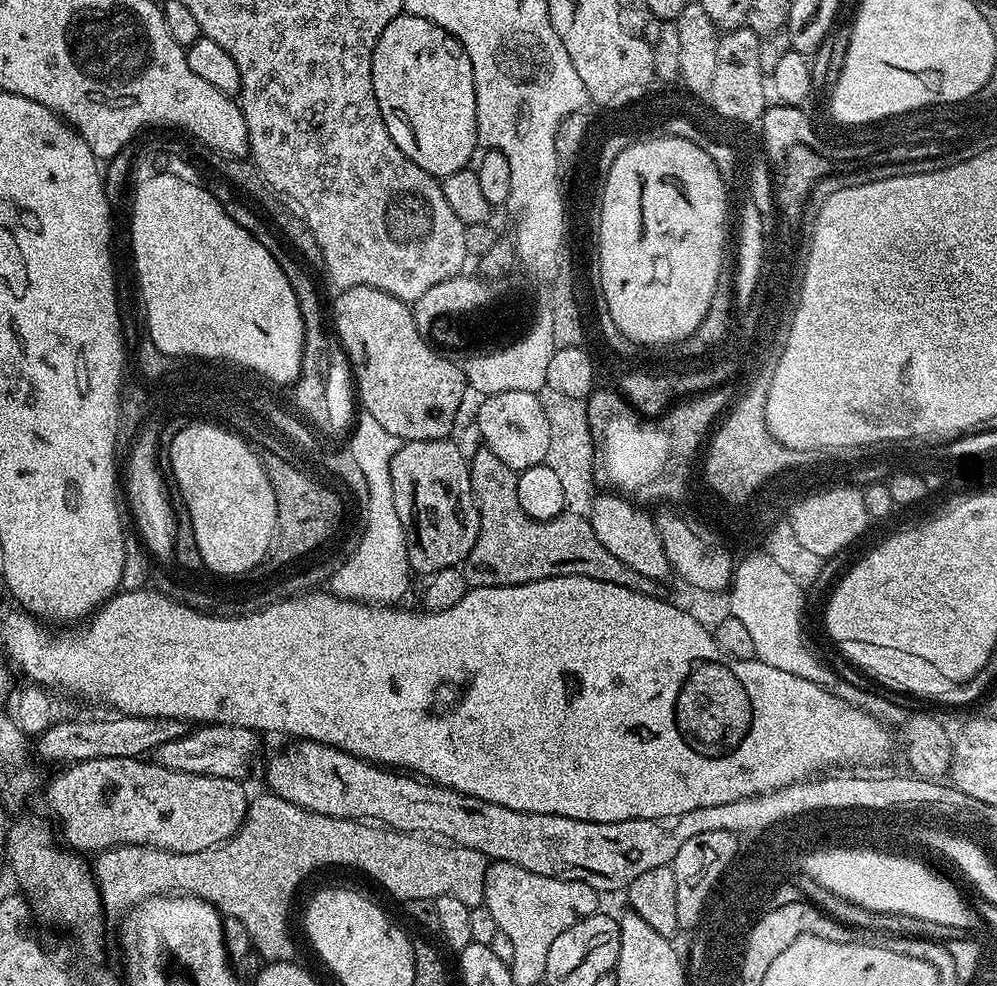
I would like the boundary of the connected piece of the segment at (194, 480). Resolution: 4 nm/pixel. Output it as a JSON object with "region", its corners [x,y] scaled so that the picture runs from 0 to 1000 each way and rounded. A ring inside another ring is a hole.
{"region":[[[199,428],[186,430],[174,442],[170,452],[171,483],[177,486],[176,498],[183,501],[191,521],[202,573],[206,577],[221,577],[222,580],[240,580],[256,572],[269,551],[269,543],[273,538],[275,493],[258,455],[245,442],[217,428],[196,429]]]}

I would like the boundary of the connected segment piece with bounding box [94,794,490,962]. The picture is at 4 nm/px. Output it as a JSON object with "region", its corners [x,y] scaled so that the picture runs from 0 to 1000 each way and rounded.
{"region":[[[264,805],[265,807],[254,806],[252,808],[249,825],[243,834],[240,844],[232,848],[230,852],[226,852],[224,856],[217,857],[216,860],[208,860],[202,864],[195,866],[179,866],[178,864],[168,864],[161,860],[147,860],[141,856],[121,856],[114,860],[106,860],[103,864],[99,865],[94,872],[94,887],[97,897],[100,898],[100,914],[104,916],[105,926],[112,927],[112,925],[126,925],[131,926],[137,917],[144,913],[148,913],[151,909],[162,909],[165,907],[180,907],[183,909],[198,909],[204,913],[210,913],[216,921],[221,925],[222,930],[232,931],[233,933],[242,932],[247,944],[251,947],[253,952],[253,960],[258,967],[260,965],[266,971],[264,972],[269,976],[276,976],[279,974],[293,974],[293,945],[289,942],[289,924],[293,921],[293,912],[297,909],[297,904],[301,901],[301,896],[312,886],[316,880],[325,880],[328,876],[346,876],[349,880],[362,880],[369,888],[374,888],[383,900],[386,901],[390,910],[396,911],[401,915],[408,915],[411,913],[424,913],[426,915],[436,915],[440,909],[454,909],[459,911],[459,915],[466,917],[468,921],[480,921],[485,915],[485,900],[487,899],[487,882],[490,878],[490,871],[484,868],[479,862],[471,862],[470,860],[463,860],[454,858],[448,854],[438,854],[433,850],[426,850],[421,846],[414,846],[411,844],[397,844],[394,840],[386,840],[378,838],[373,834],[362,834],[360,832],[344,832],[343,830],[331,830],[327,826],[315,826],[311,822],[307,822],[303,817],[299,817],[295,813],[287,813],[281,807],[274,807],[272,805]]]}

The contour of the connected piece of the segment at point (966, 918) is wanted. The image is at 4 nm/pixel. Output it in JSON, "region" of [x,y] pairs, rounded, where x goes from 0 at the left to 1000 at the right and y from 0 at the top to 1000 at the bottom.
{"region":[[[895,862],[890,868],[871,868],[871,864],[830,864],[830,868],[814,868],[814,884],[818,884],[817,895],[823,902],[831,901],[863,921],[872,921],[875,925],[900,925],[903,929],[916,929],[943,941],[964,941],[962,944],[967,947],[979,947],[977,945],[984,943],[984,926],[971,918],[970,911],[949,889],[934,884],[925,873],[907,867],[911,866],[900,866]]]}

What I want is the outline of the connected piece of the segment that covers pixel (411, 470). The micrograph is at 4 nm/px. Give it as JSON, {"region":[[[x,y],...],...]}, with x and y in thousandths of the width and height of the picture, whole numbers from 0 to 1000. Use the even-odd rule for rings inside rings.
{"region":[[[456,445],[410,446],[402,449],[391,473],[391,489],[395,489],[395,513],[407,542],[409,572],[414,581],[432,582],[439,578],[464,573],[471,562],[481,537],[481,522],[471,493],[470,463],[456,450]]]}

